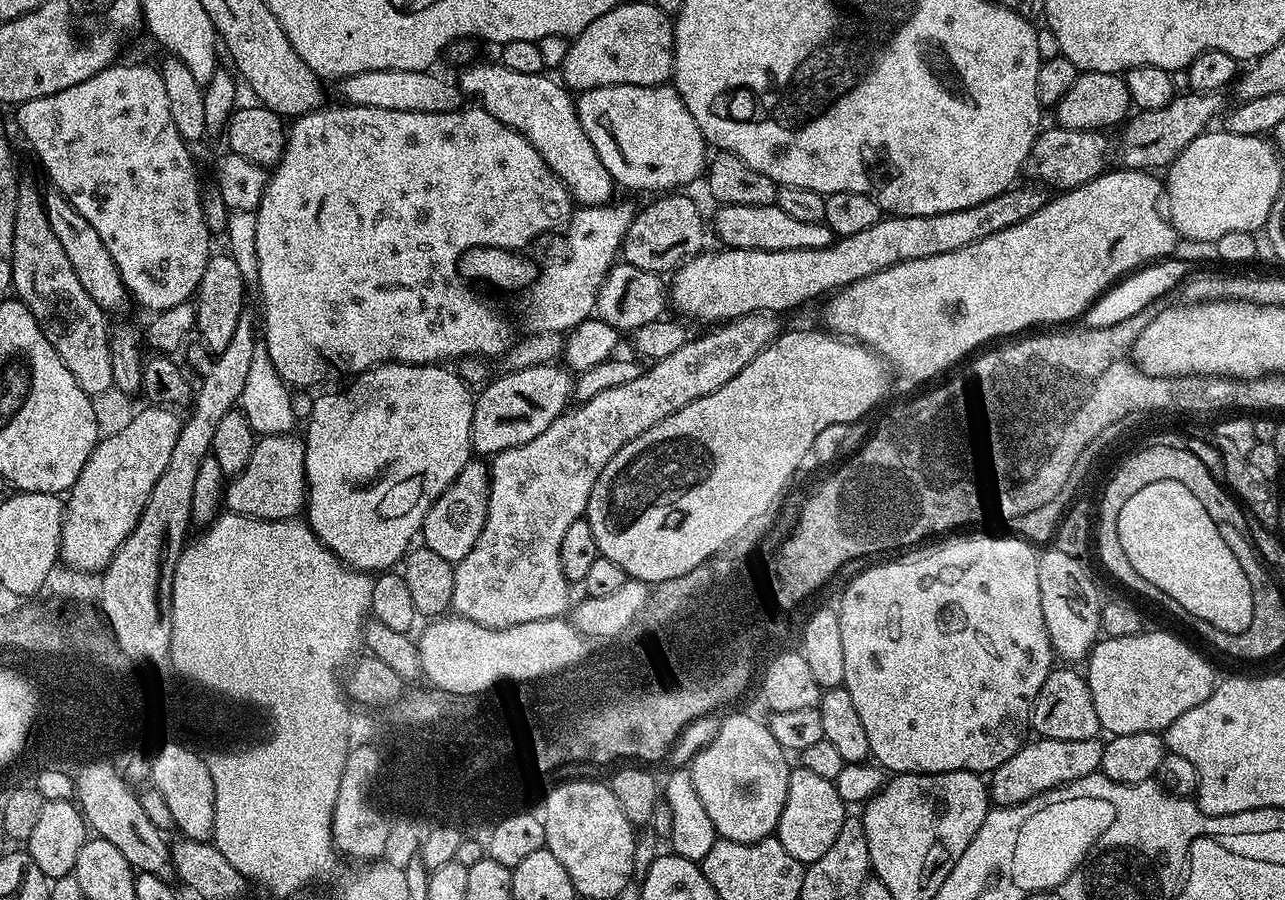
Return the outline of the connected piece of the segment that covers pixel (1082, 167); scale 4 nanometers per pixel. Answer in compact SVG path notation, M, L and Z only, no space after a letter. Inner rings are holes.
M1045 127L1036 134L1036 141L1023 167L1025 173L1029 172L1032 175L1029 177L1035 178L1049 189L1067 190L1090 182L1109 167L1110 140L1104 137L1107 135L1103 131L1051 127Z

